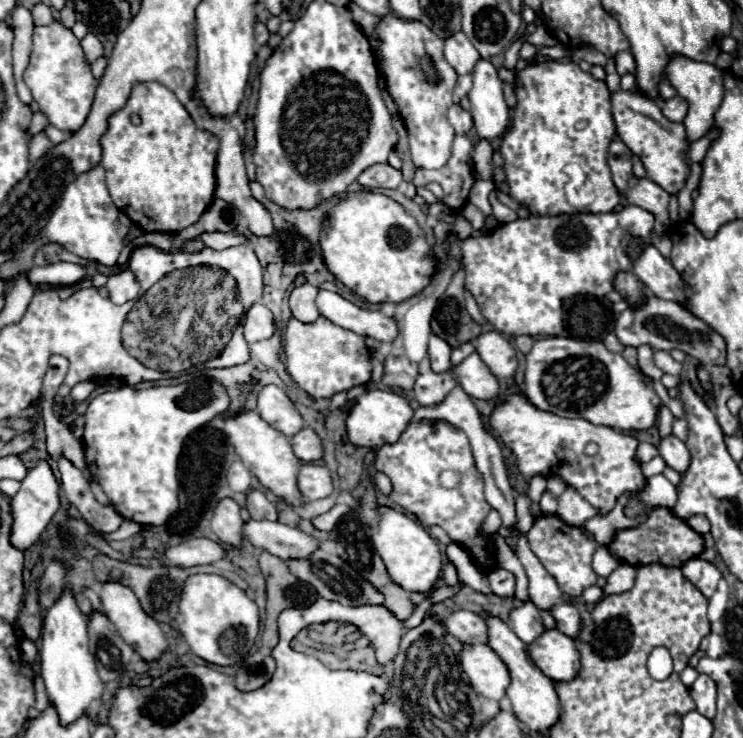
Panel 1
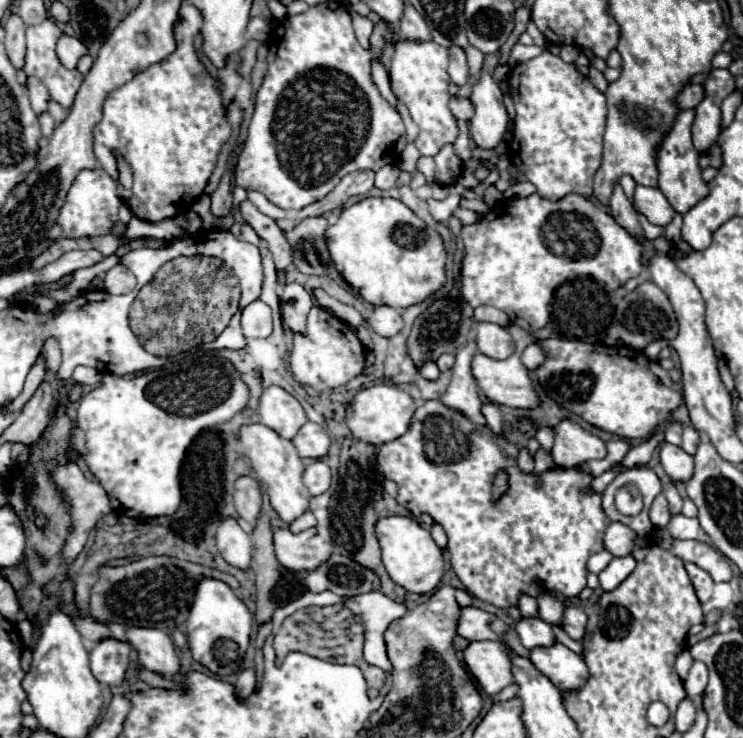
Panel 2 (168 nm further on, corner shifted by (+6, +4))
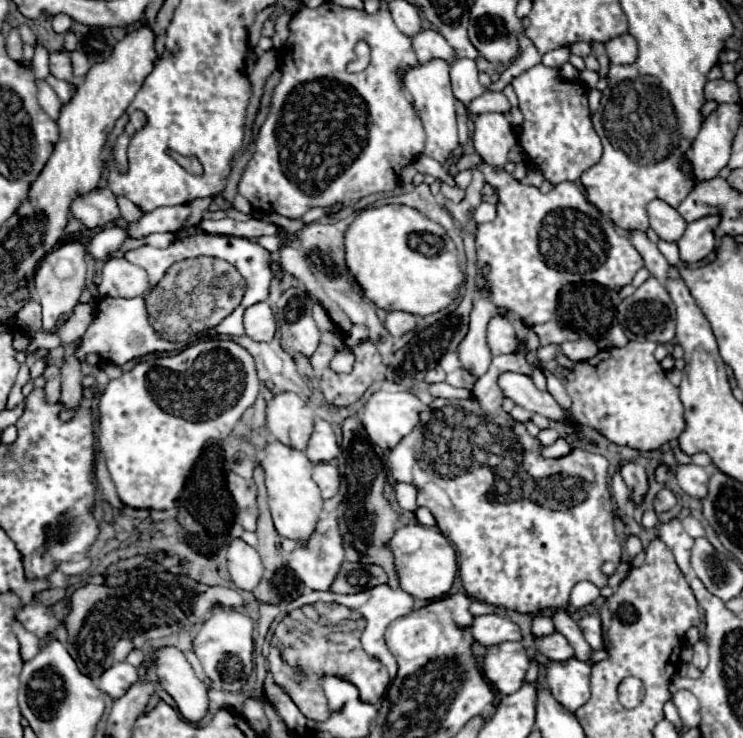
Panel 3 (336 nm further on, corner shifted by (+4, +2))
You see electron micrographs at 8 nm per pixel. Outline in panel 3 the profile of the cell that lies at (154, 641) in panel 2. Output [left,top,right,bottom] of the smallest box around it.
[155,648,209,722]

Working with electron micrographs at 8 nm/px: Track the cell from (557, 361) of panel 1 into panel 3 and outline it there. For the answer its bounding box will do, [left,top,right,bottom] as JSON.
[551,342,685,452]

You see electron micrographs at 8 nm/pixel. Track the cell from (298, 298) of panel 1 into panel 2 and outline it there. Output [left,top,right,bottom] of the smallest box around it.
[281,282,313,332]

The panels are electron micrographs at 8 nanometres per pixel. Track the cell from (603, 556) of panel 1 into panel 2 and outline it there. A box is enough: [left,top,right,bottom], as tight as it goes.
[587,550,613,574]

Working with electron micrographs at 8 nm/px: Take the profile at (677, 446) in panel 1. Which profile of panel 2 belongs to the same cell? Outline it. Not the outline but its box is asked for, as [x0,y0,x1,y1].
[661,442,693,482]

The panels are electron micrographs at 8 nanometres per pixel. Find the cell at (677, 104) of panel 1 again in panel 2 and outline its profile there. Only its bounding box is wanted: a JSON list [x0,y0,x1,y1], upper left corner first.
[675,84,703,110]

